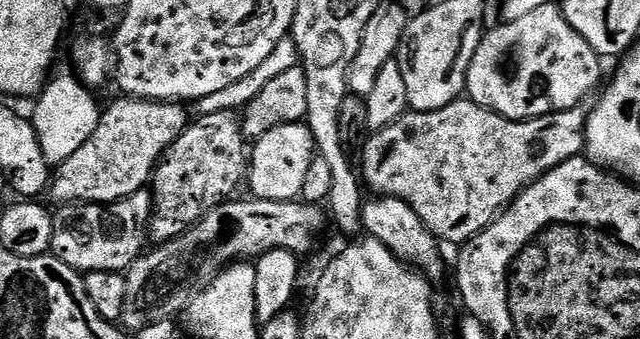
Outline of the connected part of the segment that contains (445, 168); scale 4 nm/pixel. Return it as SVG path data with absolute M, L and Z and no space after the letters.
M458 99L452 101L447 107L439 107L439 111L423 111L422 113L414 113L407 111L395 123L391 123L387 127L376 130L372 134L373 138L365 145L365 150L361 153L361 165L359 161L359 173L363 178L364 184L369 185L374 190L374 194L383 197L394 197L395 199L403 199L403 203L407 203L407 207L411 207L411 211L415 211L415 215L419 215L419 219L423 219L425 226L433 233L438 242L446 243L450 241L454 247L460 247L465 242L470 241L475 235L479 235L485 228L492 223L500 213L504 213L513 200L518 197L531 183L535 183L547 171L554 169L559 163L567 163L567 159L582 156L585 147L585 128L589 122L590 106L582 103L571 107L567 111L559 111L551 115L543 115L536 117L530 121L512 121L503 115L499 115L494 109L484 109L468 99Z

